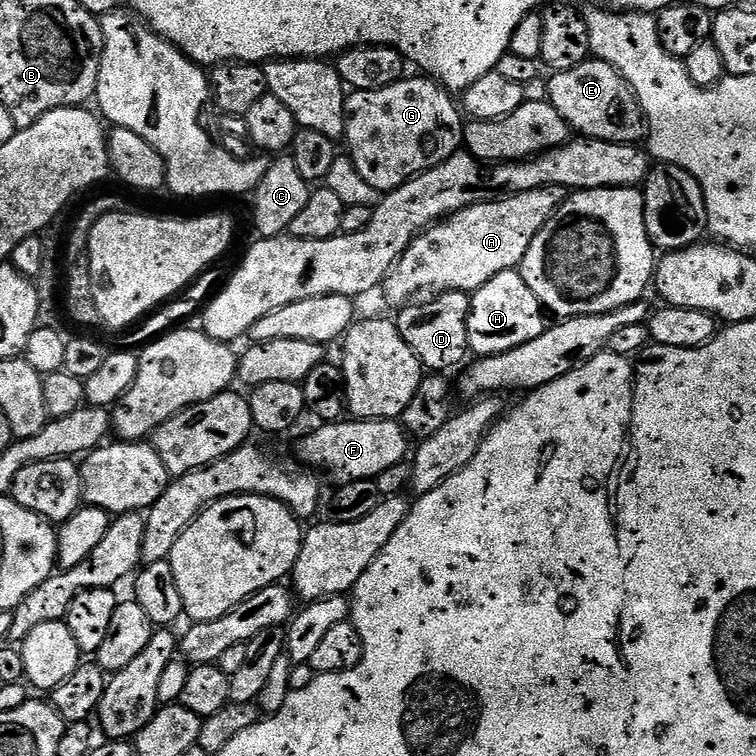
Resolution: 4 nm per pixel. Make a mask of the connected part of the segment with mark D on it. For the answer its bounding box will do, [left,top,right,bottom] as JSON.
[394,290,472,374]

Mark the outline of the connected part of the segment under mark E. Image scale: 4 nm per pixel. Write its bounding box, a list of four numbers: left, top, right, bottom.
[546,58,645,144]

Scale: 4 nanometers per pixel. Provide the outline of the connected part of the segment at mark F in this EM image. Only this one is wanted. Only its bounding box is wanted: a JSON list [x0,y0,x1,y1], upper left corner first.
[299,418,410,485]

